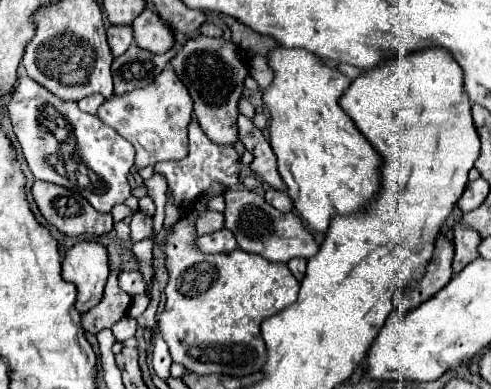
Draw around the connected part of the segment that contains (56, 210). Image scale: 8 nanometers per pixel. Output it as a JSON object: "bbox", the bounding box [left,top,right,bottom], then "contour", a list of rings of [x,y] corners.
{"bbox":[33,180,113,236],"contour":[[[37,180],[33,184],[33,198],[35,198],[41,214],[45,216],[45,220],[51,226],[55,226],[59,232],[63,232],[65,236],[101,236],[113,228],[111,214],[101,214],[101,212],[93,210],[93,206],[89,206],[89,202],[85,202],[85,198],[81,198],[81,194],[73,194],[73,190],[69,190],[69,188],[61,188],[57,184]]]}

